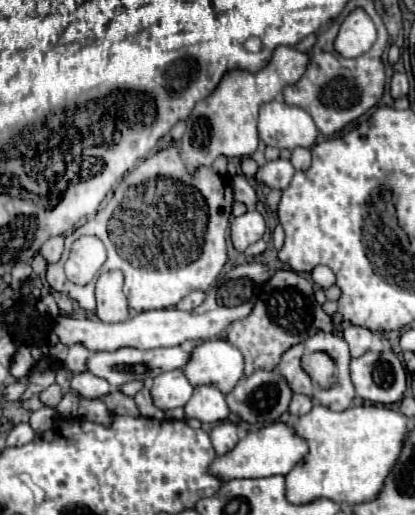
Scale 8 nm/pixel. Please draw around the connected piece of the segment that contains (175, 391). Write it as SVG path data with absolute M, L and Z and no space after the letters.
M170 370L166 374L158 374L150 388L152 402L160 410L170 410L184 406L194 392L194 386L186 380L182 370Z

